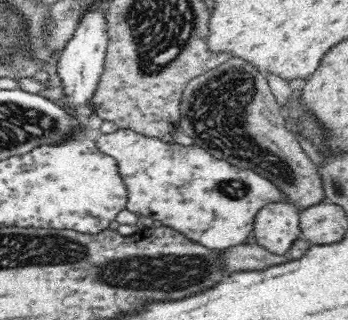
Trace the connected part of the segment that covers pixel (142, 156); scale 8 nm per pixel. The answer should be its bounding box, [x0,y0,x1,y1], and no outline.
[96,128,292,251]

